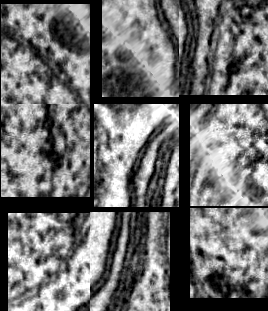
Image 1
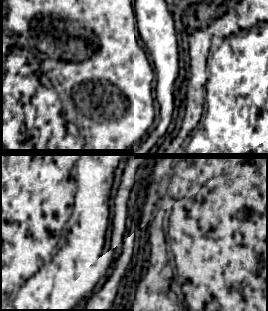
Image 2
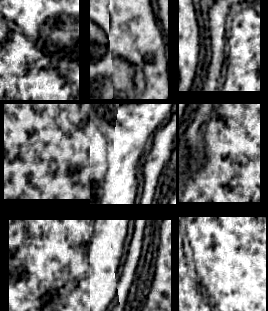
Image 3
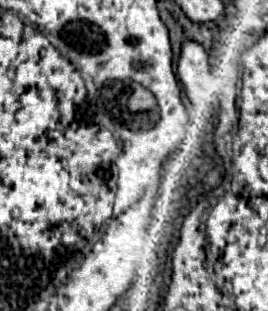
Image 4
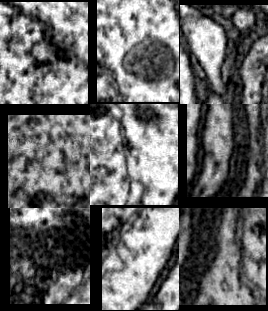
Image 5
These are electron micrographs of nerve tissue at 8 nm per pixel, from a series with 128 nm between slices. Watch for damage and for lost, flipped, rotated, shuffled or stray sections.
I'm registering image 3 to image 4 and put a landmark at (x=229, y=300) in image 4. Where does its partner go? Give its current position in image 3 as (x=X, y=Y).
(x=226, y=303)

